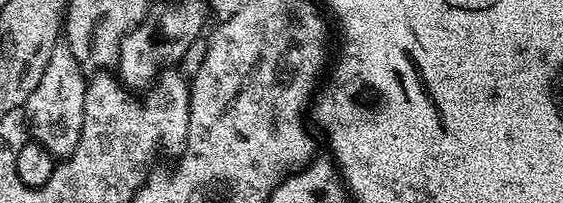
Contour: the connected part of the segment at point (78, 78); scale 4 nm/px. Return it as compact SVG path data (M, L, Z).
M65 43L56 44L49 64L37 83L36 90L24 101L23 112L30 127L30 138L44 146L57 159L72 153L84 126L84 91L86 78L70 48Z

